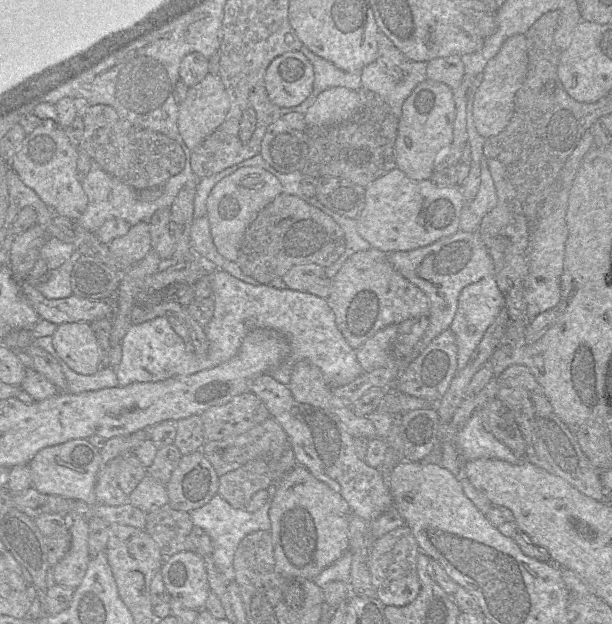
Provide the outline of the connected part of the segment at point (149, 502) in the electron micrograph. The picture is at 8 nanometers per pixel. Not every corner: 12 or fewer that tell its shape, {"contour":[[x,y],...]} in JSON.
{"contour":[[147,473],[128,495],[145,513],[169,503],[166,485]]}

